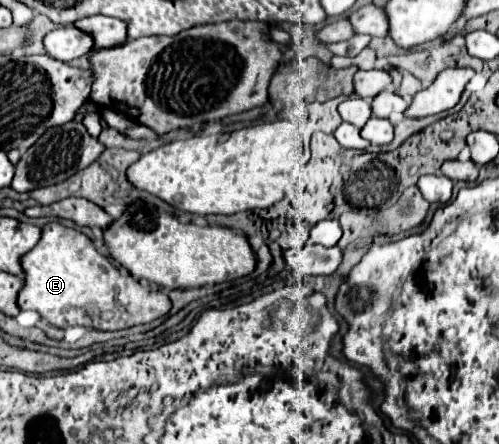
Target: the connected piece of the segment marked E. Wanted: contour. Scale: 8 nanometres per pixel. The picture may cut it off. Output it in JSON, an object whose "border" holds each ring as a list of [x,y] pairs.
{"border":[[[58,222],[42,228],[40,242],[20,262],[24,268],[24,288],[18,294],[18,306],[38,312],[56,328],[88,326],[104,332],[122,330],[152,322],[172,308],[170,298],[162,290],[150,290],[130,274],[120,272],[94,248],[94,242],[86,234]]]}

